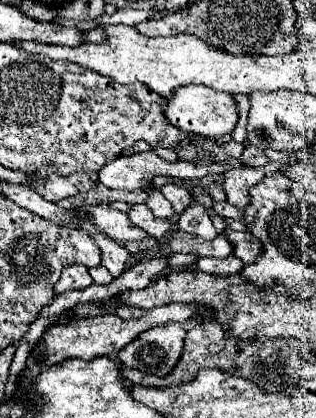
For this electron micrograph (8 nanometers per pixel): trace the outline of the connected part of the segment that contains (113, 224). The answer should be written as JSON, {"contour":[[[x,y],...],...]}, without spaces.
{"contour":[[[107,205],[81,207],[81,211],[89,213],[93,217],[95,225],[117,241],[123,241],[123,243],[127,243],[127,241],[145,241],[145,239],[151,237],[149,233],[145,233],[137,225],[133,225],[125,213],[113,211]]]}

